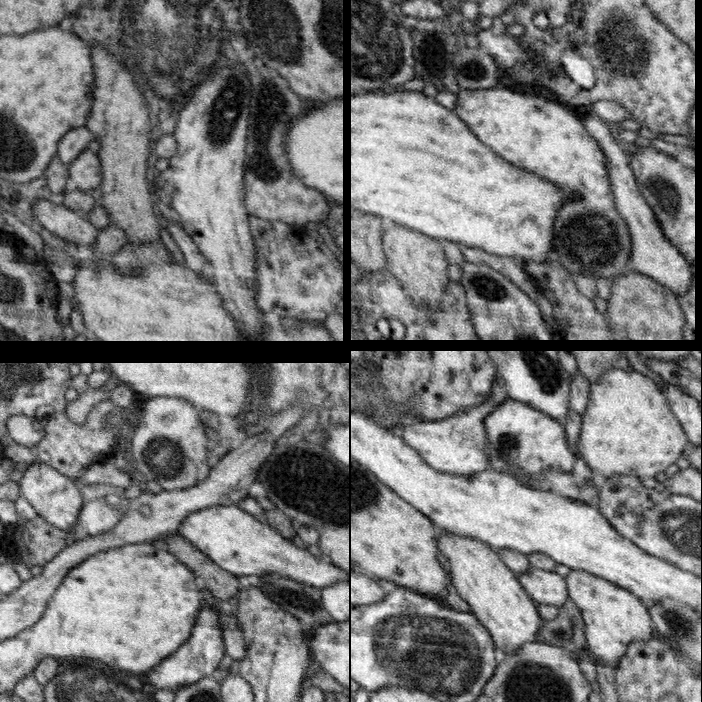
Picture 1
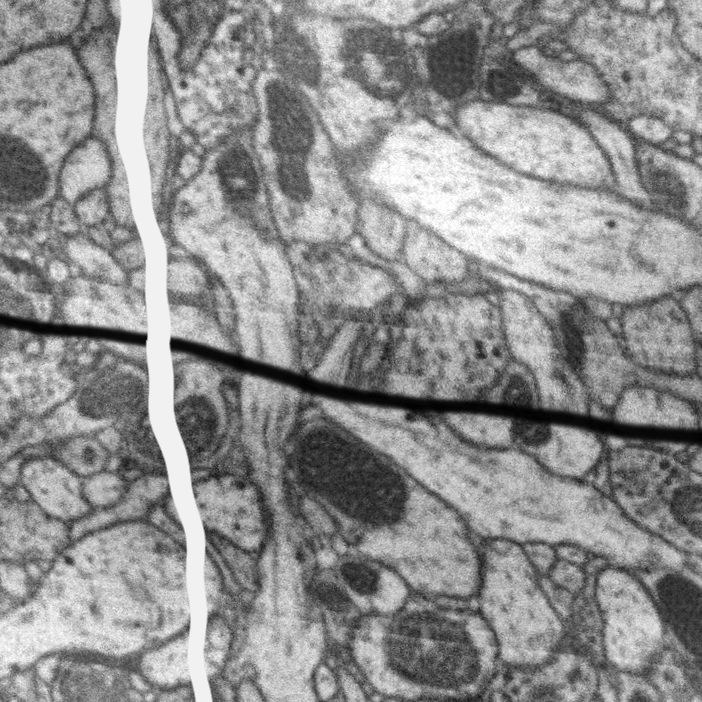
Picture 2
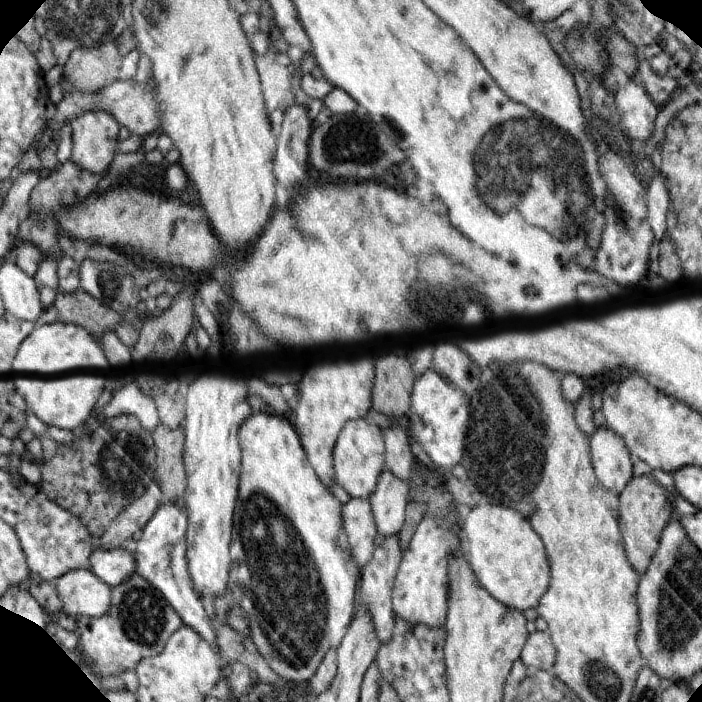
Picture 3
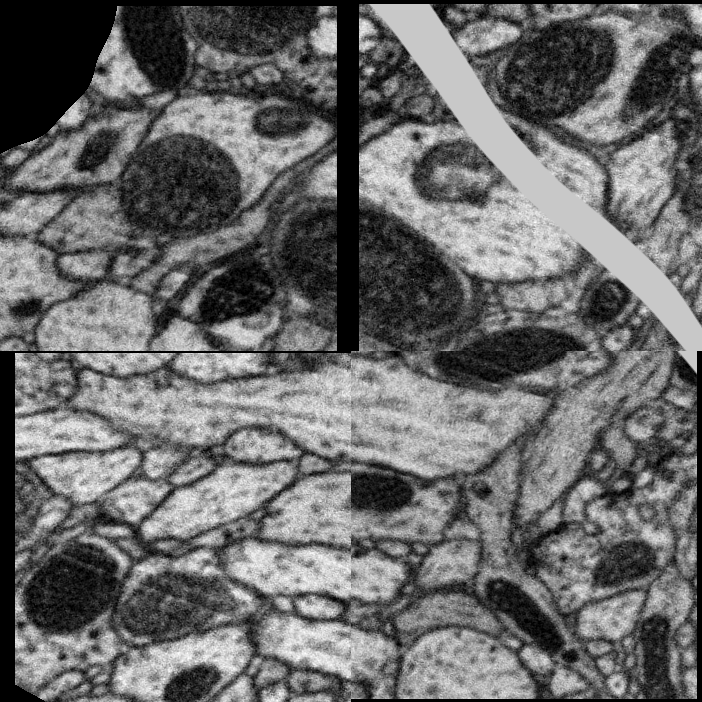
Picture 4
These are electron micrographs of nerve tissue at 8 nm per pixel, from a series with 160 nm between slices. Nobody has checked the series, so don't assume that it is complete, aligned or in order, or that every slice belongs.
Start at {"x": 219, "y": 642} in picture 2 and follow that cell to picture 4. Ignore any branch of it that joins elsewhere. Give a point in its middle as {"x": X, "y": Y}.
{"x": 162, "y": 598}

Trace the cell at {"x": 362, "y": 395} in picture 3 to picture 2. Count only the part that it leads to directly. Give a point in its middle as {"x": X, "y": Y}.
{"x": 530, "y": 637}

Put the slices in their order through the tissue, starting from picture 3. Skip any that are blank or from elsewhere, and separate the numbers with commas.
3, 4, 1, 2

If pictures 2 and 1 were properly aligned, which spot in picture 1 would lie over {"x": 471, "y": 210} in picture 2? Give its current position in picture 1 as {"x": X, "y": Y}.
{"x": 450, "y": 191}

